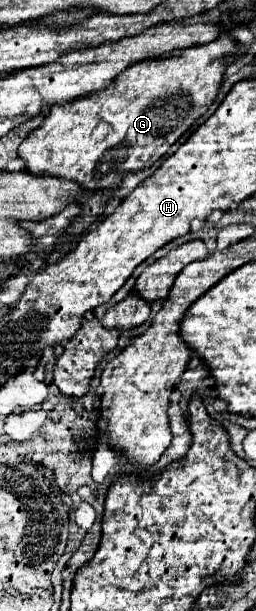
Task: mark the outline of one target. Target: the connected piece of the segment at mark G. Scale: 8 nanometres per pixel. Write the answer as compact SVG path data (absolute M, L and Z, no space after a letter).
M220 35L208 45L196 45L190 49L182 49L176 55L136 63L122 71L118 77L114 77L108 89L72 99L64 105L54 105L44 117L42 125L20 143L18 155L26 163L26 171L32 175L72 179L82 189L90 191L120 189L126 171L136 173L152 167L170 149L170 145L180 139L208 111L222 83L226 55L236 55L236 41L228 35Z

